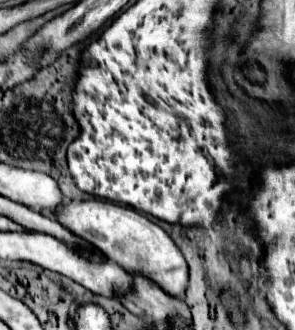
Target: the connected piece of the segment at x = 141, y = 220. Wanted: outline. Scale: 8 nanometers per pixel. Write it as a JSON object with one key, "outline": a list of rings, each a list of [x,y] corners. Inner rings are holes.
{"outline":[[[80,200],[80,202],[66,202],[58,214],[48,214],[48,218],[54,218],[66,226],[72,234],[80,236],[88,244],[92,244],[96,250],[106,254],[108,260],[114,260],[126,270],[136,270],[150,280],[154,280],[166,294],[170,296],[182,296],[188,282],[188,266],[178,250],[178,246],[172,242],[172,238],[150,218],[144,214],[122,208],[112,202],[104,200]]]}

